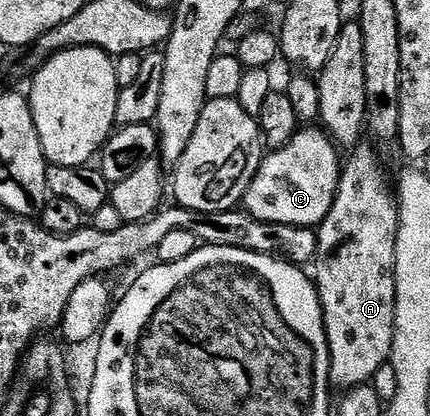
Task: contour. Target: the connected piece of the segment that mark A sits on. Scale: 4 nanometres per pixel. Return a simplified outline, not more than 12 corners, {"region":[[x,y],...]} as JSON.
{"region":[[352,148],[316,228],[329,382],[390,362],[397,200]]}

